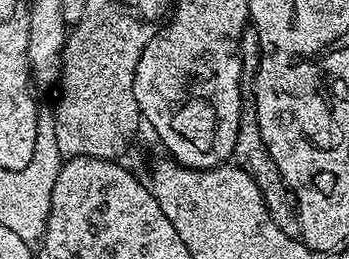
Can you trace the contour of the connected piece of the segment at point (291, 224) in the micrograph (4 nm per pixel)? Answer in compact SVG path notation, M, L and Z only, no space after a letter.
M245 43L241 47L241 78L239 79L239 91L241 92L241 114L239 115L239 135L235 135L235 147L233 148L232 160L259 187L259 191L265 200L267 211L271 219L275 219L275 227L283 231L283 235L291 235L300 238L301 220L297 210L297 198L294 197L289 185L283 179L279 167L275 167L275 159L271 159L271 151L267 151L267 143L263 143L263 135L259 131L259 119L255 107L255 79L257 68L261 58L261 49L255 43Z

